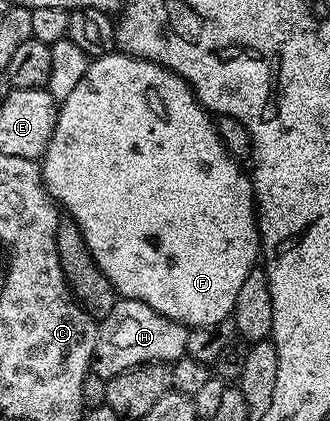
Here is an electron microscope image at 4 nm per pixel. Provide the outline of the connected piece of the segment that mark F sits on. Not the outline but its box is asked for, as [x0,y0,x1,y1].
[42,50,262,329]

